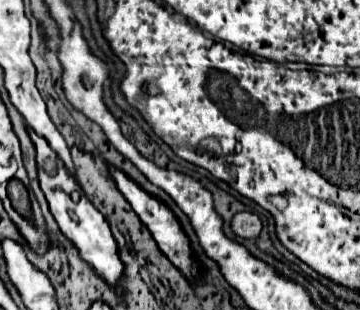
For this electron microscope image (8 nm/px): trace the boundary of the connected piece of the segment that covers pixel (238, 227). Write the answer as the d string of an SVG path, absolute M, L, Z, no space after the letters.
M239 212L231 220L231 232L239 238L257 238L261 232L261 220L251 212Z

